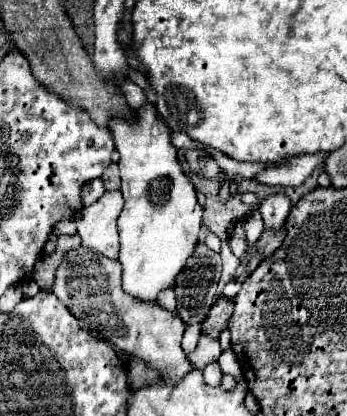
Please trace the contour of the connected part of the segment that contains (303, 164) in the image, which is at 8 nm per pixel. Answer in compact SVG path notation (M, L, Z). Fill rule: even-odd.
M327 152L295 156L289 160L289 164L263 170L261 174L255 176L255 180L261 184L269 184L269 186L299 186L313 174L315 168L325 166L327 156L329 156Z

